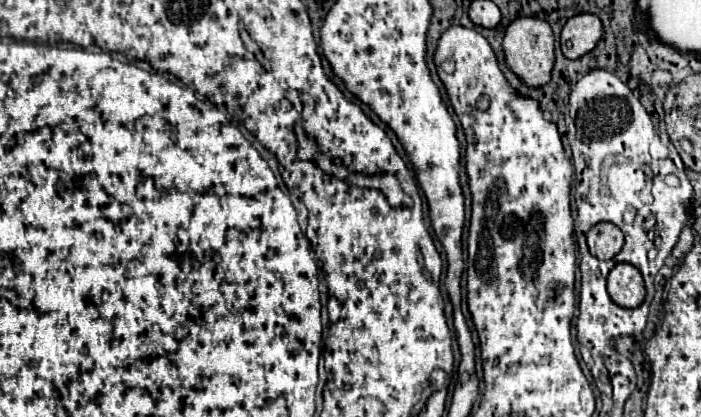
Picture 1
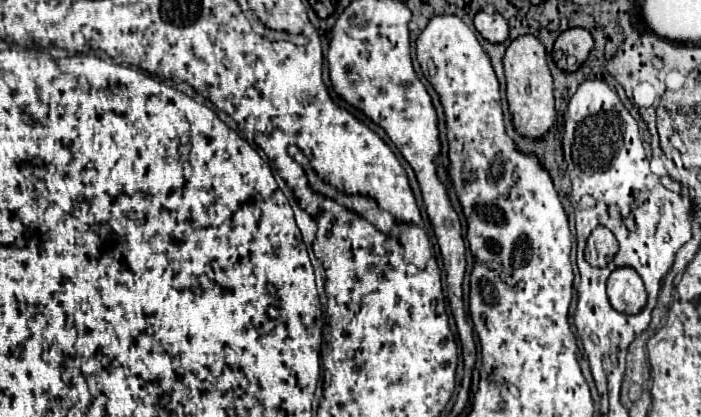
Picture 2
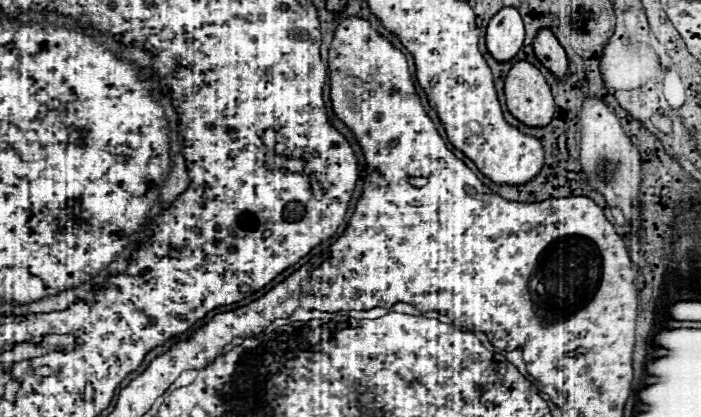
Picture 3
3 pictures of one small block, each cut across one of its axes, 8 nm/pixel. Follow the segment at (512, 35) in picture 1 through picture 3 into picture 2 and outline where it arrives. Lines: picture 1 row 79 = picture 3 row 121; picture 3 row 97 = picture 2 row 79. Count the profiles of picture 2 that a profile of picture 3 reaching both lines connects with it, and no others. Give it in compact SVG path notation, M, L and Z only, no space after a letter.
M534 36L516 38L504 56L506 72L506 96L512 116L514 130L526 138L542 138L556 126L554 94L552 94L552 76L546 64L546 50Z

